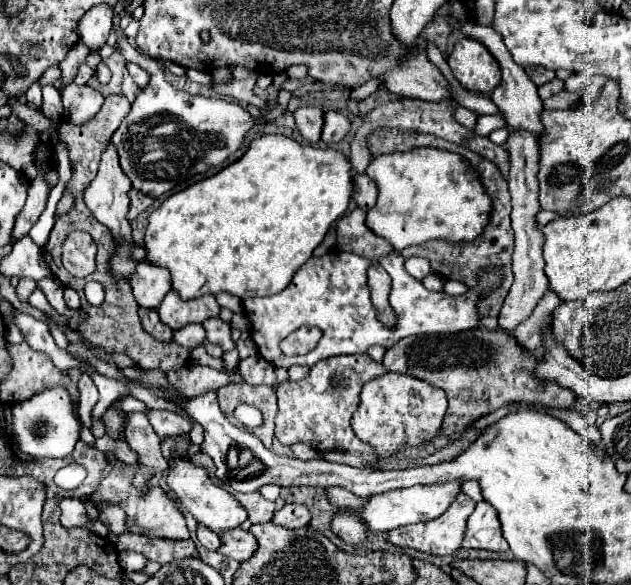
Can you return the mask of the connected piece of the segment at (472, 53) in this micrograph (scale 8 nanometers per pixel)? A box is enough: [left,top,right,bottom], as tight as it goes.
[447,38,501,94]

